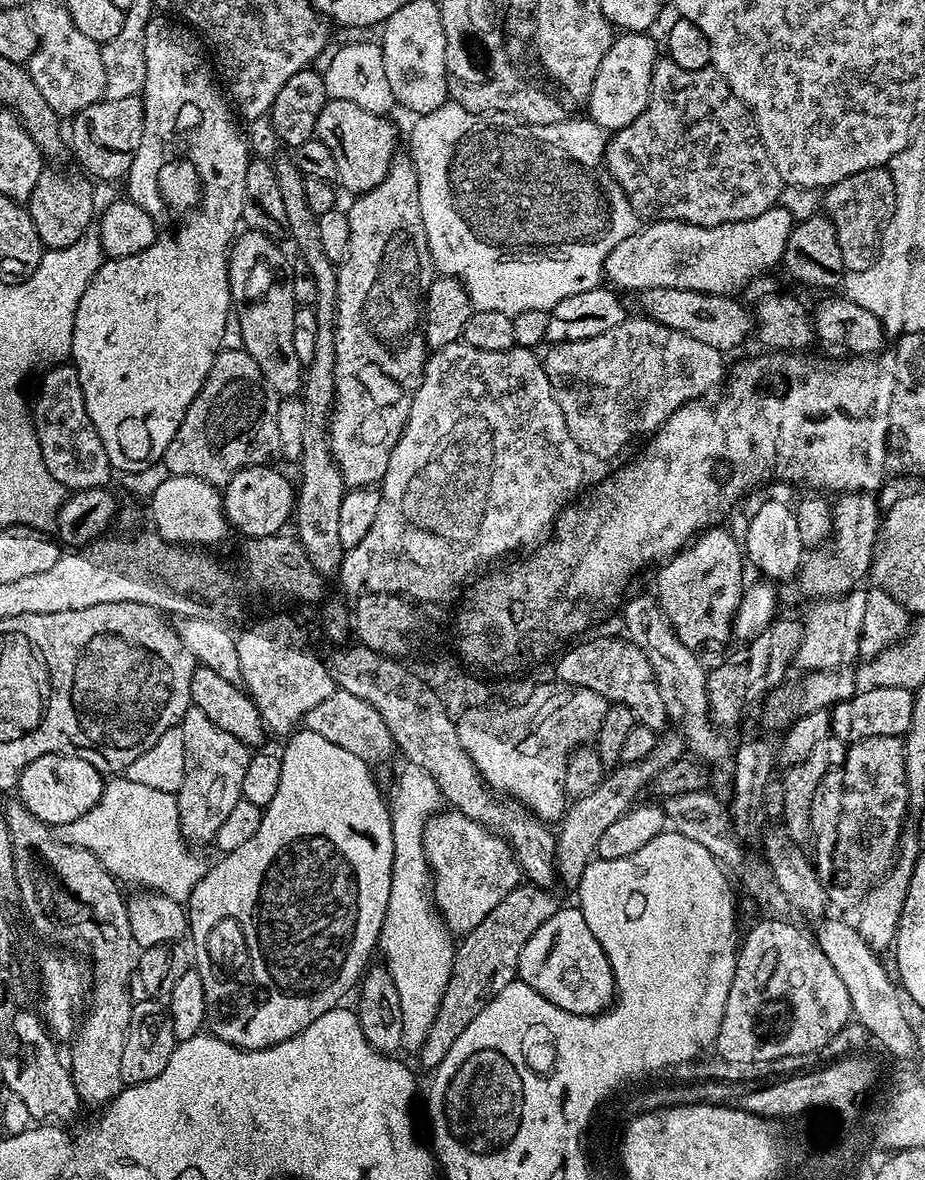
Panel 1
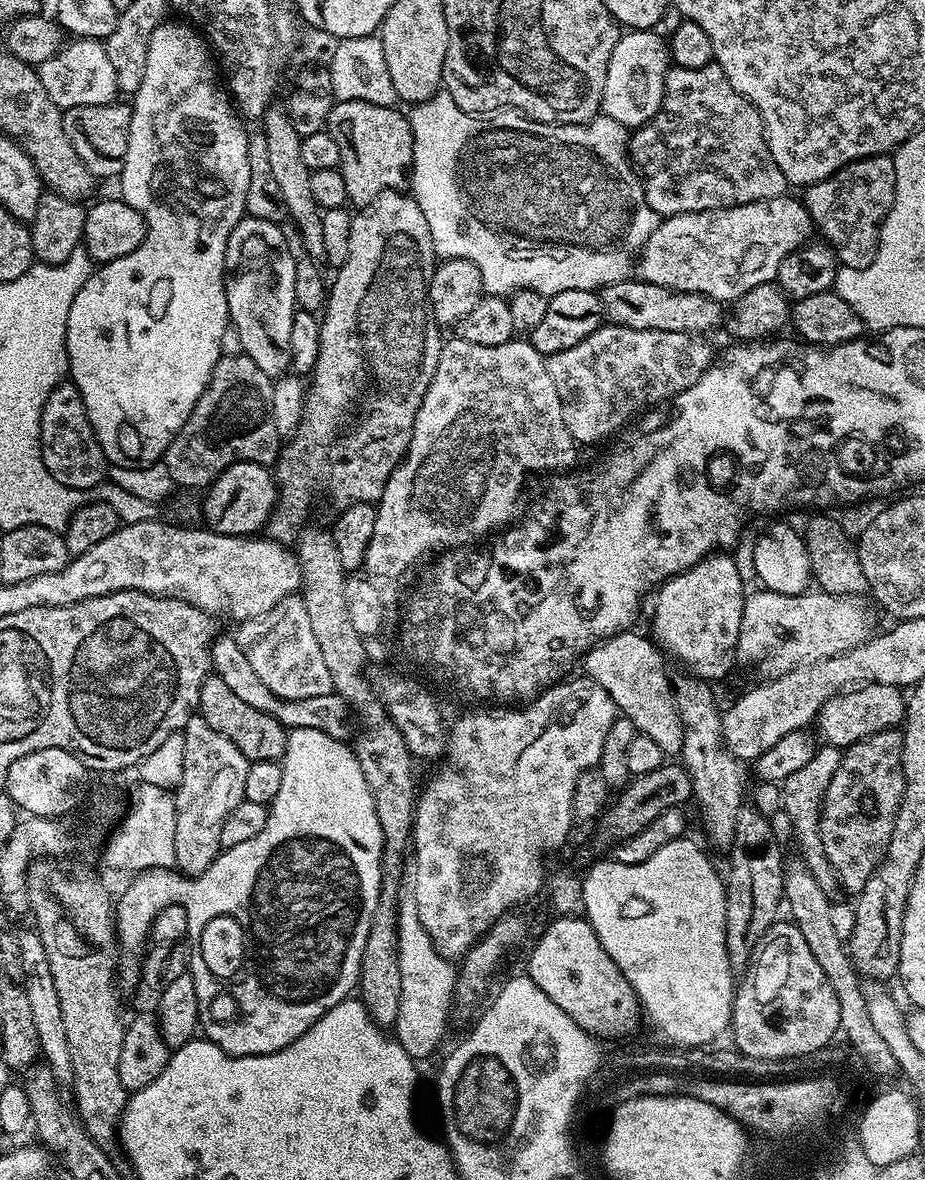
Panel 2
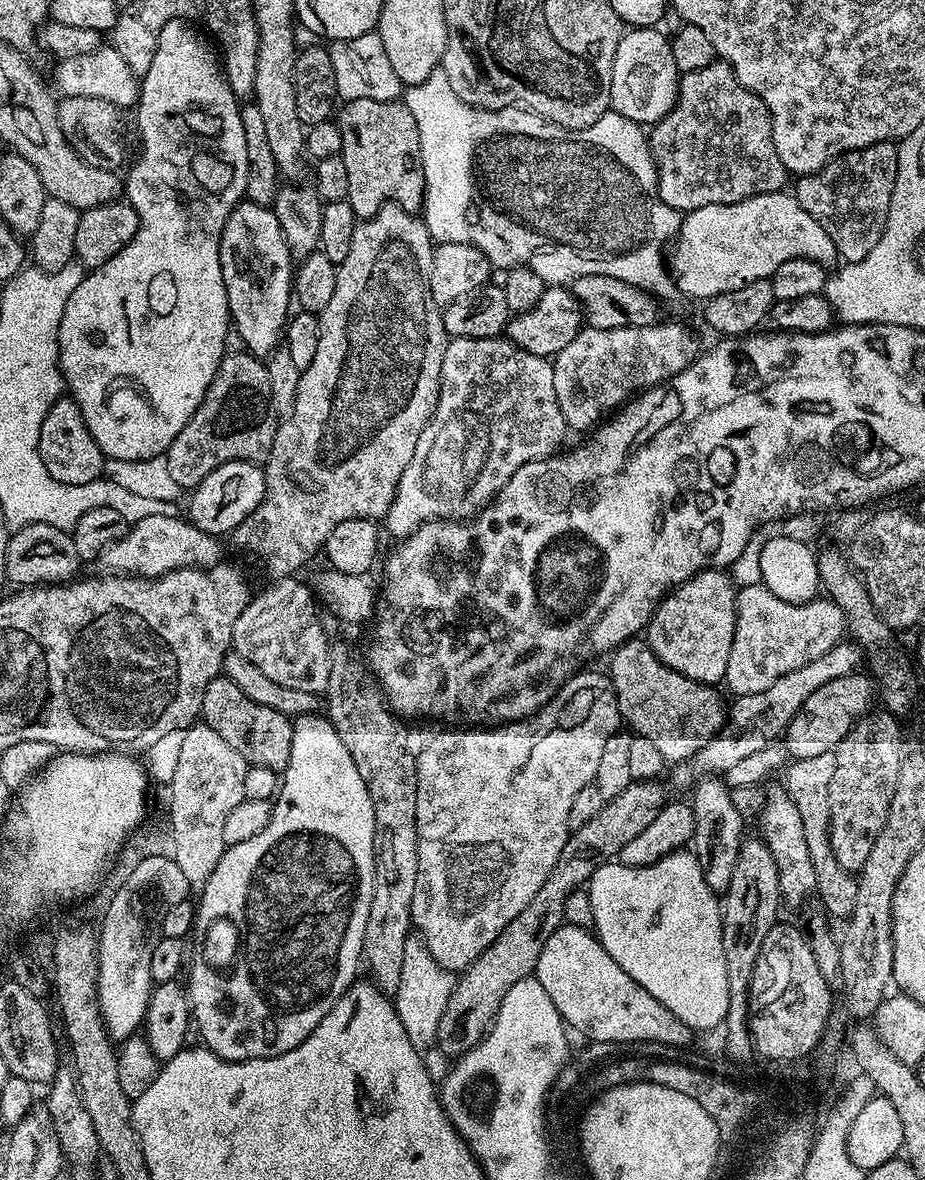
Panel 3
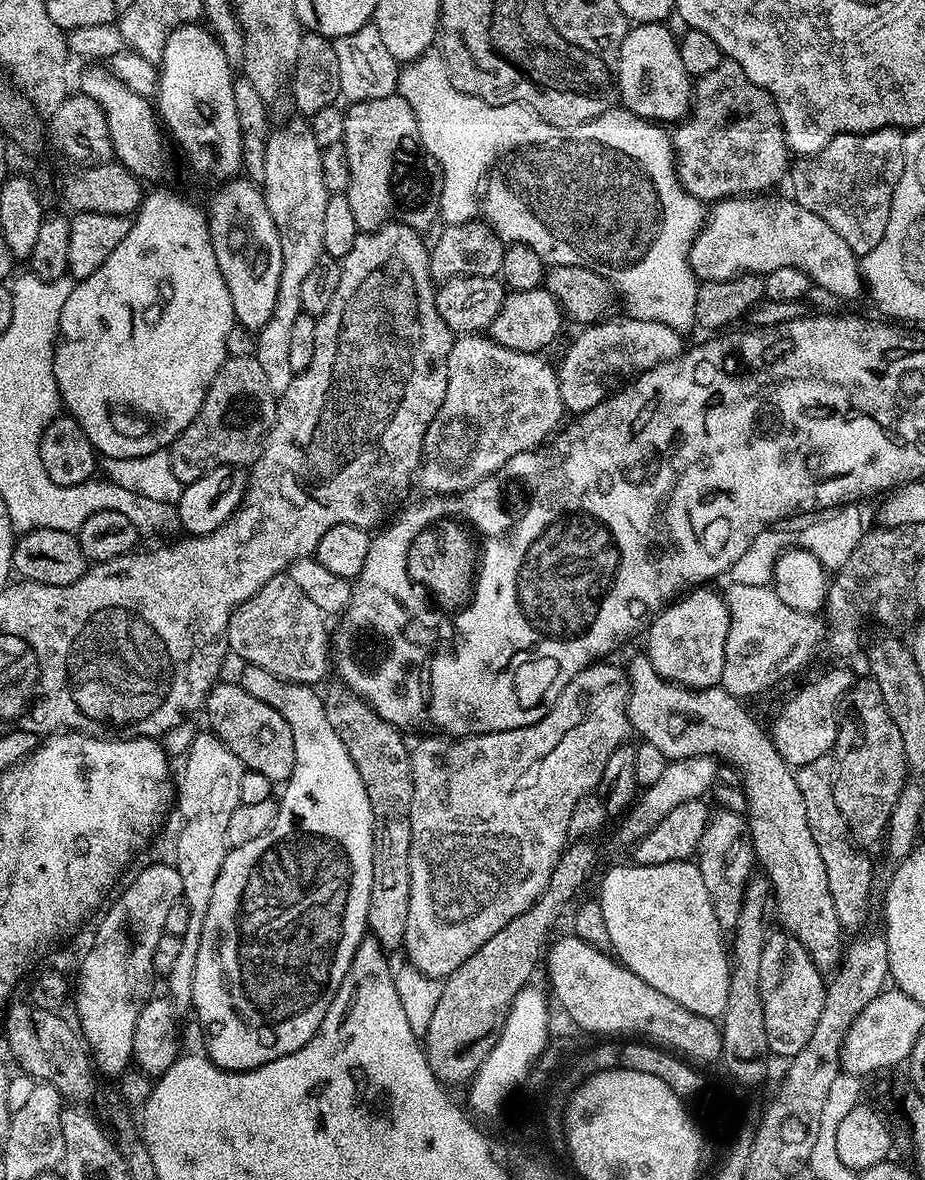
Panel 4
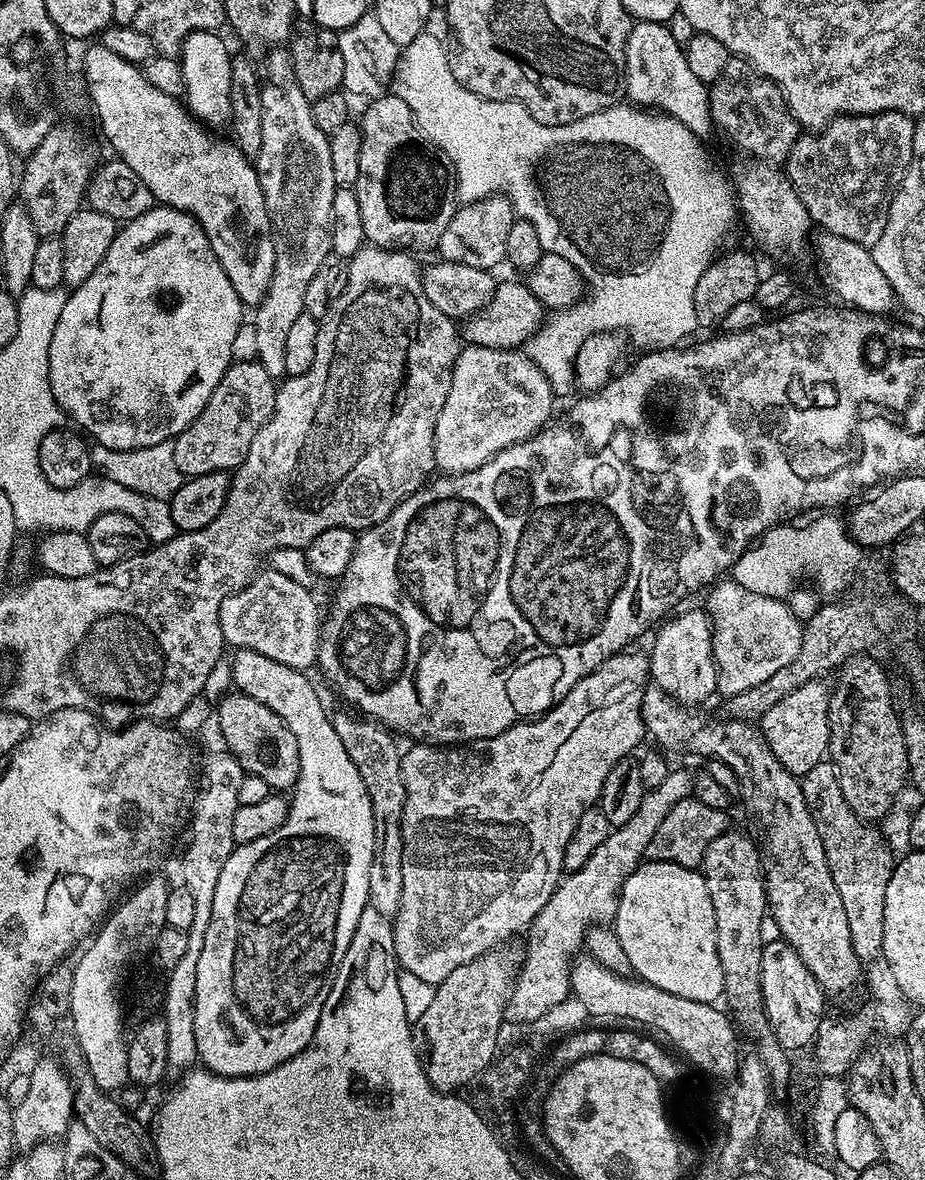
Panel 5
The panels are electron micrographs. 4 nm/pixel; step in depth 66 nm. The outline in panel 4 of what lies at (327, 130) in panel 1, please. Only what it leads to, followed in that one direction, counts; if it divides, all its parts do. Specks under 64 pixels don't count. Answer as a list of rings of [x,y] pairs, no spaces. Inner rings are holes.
[[[393,94],[386,98],[358,100],[347,107],[342,141],[350,162],[350,186],[346,195],[357,229],[373,232],[386,222],[395,222],[425,230],[437,223],[442,173],[420,140],[410,102]]]

